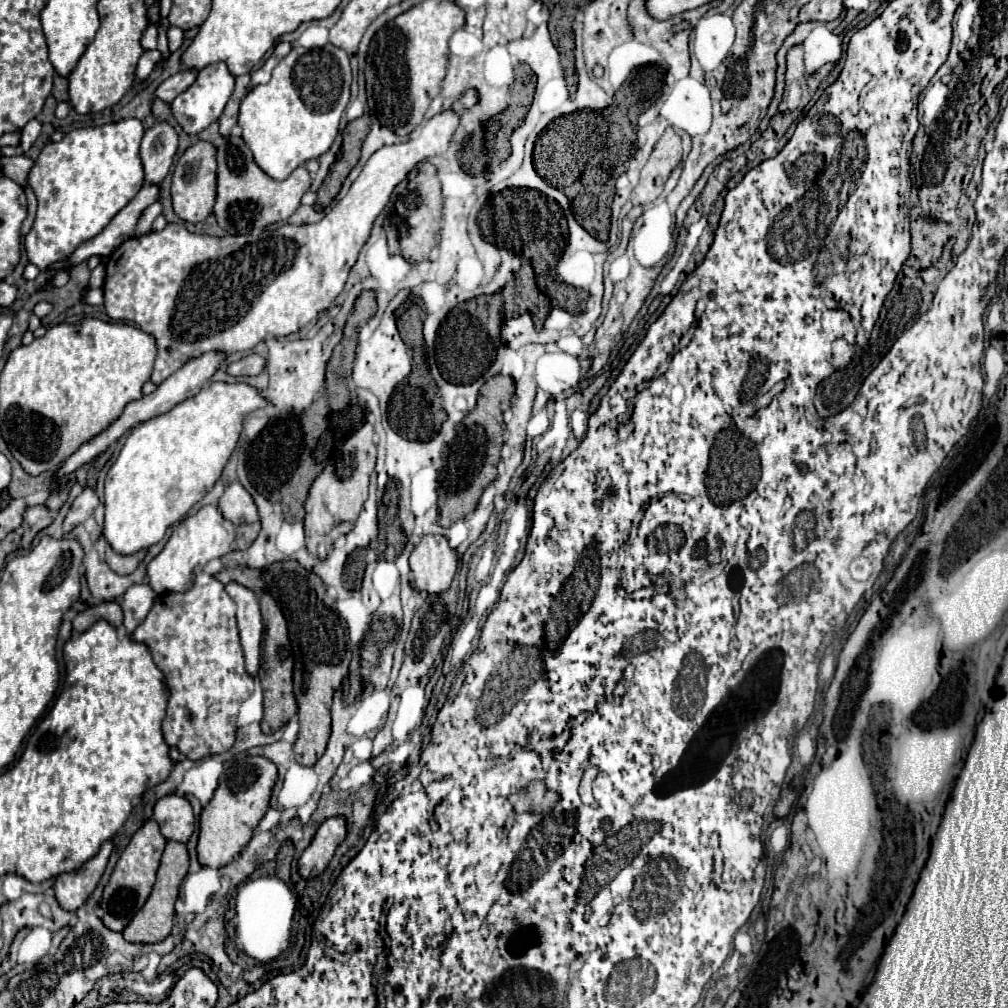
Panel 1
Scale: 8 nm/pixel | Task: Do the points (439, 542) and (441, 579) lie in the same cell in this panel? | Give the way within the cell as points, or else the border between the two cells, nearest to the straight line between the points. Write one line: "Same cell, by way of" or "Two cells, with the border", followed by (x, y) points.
Same cell, by way of (445, 560)

